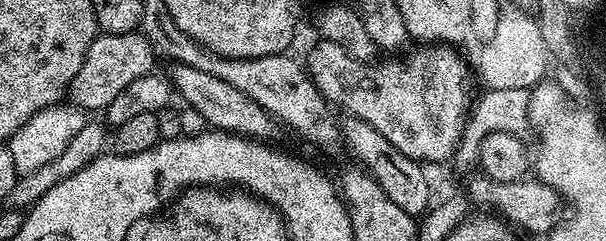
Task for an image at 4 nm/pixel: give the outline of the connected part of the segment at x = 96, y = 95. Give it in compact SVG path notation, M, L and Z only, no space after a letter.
M140 30L113 36L97 35L86 54L86 62L82 62L82 70L74 74L74 82L70 89L71 103L76 108L78 106L107 110L110 102L114 102L114 98L118 98L118 94L122 94L122 90L126 90L126 86L134 82L134 78L142 78L153 71L152 52L154 53L153 44Z

